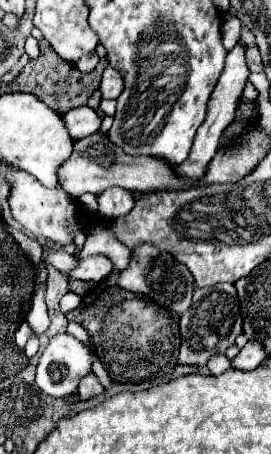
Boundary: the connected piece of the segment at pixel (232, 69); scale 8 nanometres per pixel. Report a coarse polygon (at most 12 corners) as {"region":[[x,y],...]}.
{"region":[[235,45],[179,175],[199,179],[233,123],[247,77]]}

